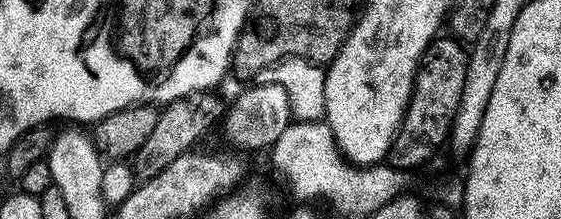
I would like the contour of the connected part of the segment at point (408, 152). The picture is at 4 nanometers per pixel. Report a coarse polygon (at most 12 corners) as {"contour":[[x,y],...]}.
{"contour":[[435,38],[414,74],[391,167],[413,172],[447,142],[465,46]]}

